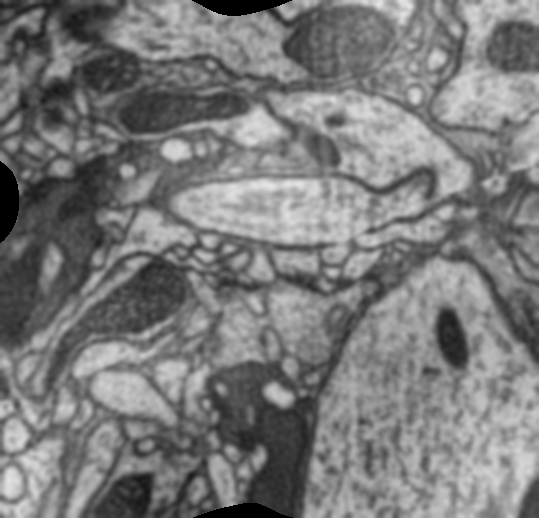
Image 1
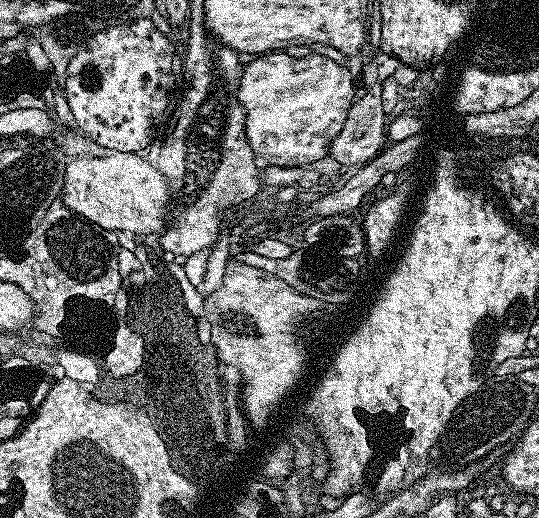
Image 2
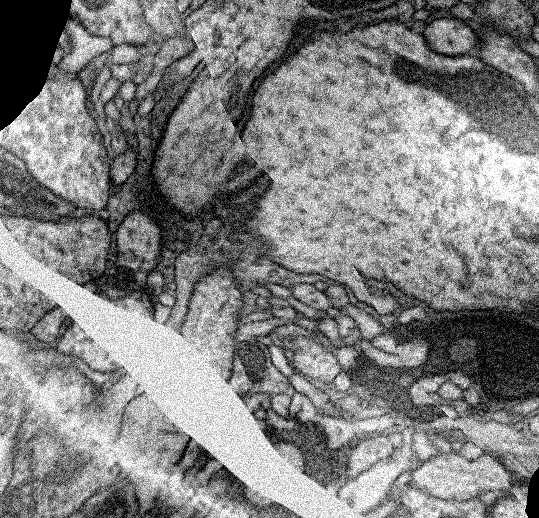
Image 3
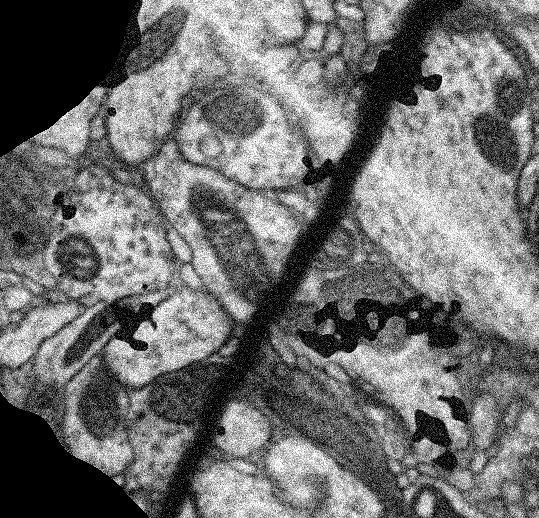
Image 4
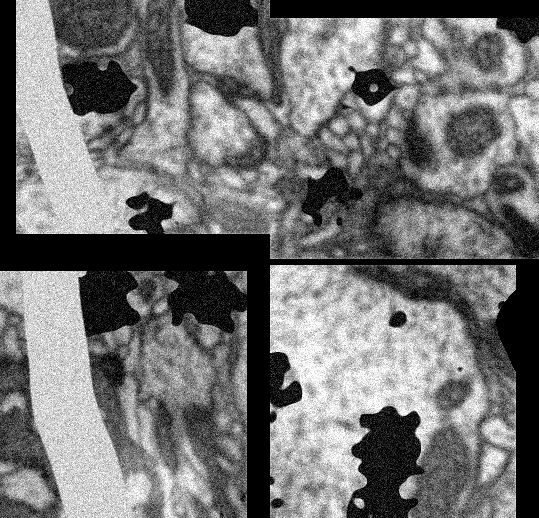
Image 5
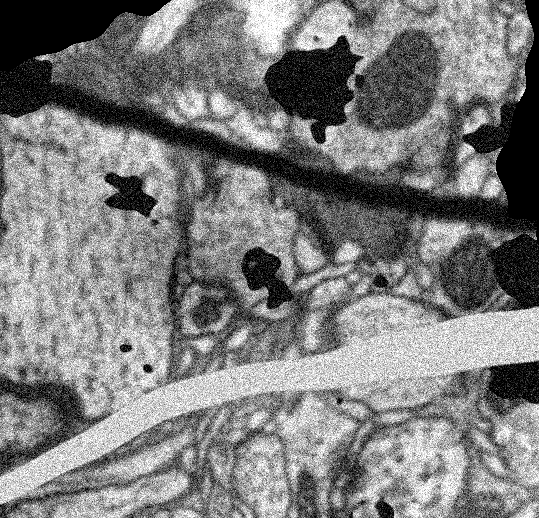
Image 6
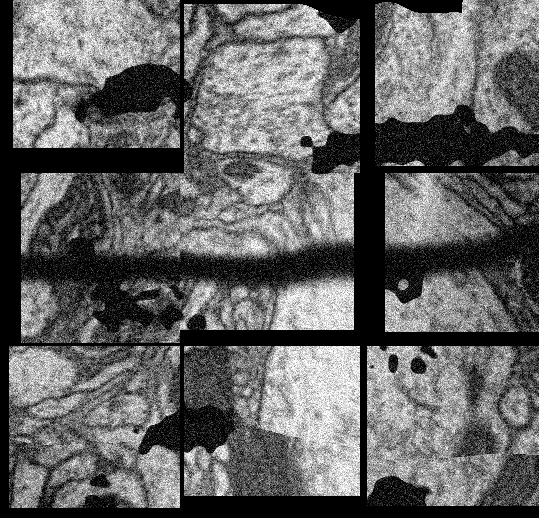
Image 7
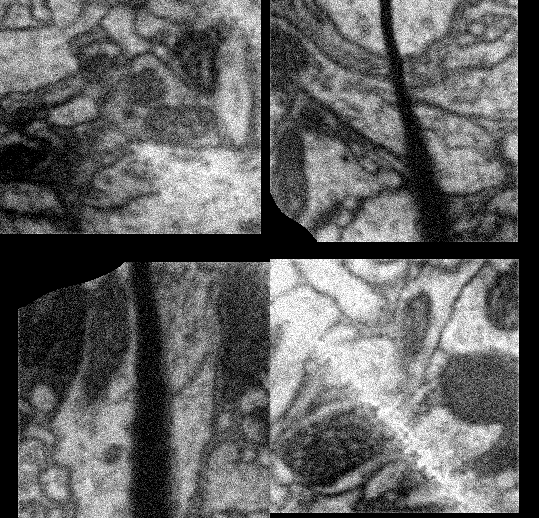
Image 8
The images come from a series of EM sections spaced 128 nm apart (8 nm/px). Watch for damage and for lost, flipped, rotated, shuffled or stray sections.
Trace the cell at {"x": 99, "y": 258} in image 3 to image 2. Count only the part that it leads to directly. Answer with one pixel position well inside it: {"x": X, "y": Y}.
{"x": 253, "y": 12}

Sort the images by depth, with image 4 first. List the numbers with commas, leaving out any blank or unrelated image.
4, 2, 6, 5, 3, 7, 8, 1

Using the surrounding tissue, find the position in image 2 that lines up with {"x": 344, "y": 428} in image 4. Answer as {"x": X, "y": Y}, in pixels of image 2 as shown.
{"x": 191, "y": 420}

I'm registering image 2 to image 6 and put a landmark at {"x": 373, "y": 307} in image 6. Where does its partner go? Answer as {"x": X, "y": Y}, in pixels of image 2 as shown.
{"x": 161, "y": 224}

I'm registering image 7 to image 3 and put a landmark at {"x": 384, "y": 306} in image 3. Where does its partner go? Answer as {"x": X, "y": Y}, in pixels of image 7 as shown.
{"x": 245, "y": 385}

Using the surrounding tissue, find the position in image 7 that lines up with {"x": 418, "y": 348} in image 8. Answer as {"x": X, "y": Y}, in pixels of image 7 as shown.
{"x": 15, "y": 389}

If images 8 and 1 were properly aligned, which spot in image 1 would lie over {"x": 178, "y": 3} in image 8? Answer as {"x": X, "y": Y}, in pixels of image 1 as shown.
{"x": 73, "y": 159}

